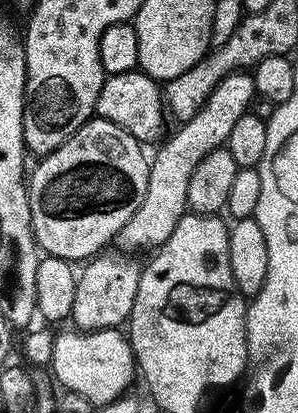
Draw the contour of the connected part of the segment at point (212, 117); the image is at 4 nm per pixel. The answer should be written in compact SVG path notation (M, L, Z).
M238 71L227 75L214 88L213 94L199 108L193 118L184 121L179 130L168 135L165 144L152 155L148 168L149 184L145 198L137 213L129 218L116 237L118 247L125 252L137 252L137 249L154 250L168 240L177 222L187 212L189 178L197 163L213 149L224 147L234 123L247 112L250 100L255 96L255 80L248 71Z

